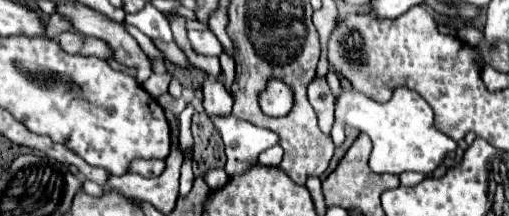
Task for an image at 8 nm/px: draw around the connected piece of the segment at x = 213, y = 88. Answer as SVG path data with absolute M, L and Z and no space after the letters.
M205 77L205 81L203 81L203 107L209 115L229 115L231 107L233 107L233 97L223 87L223 83Z

